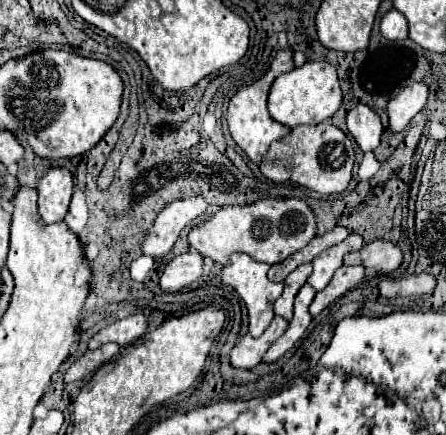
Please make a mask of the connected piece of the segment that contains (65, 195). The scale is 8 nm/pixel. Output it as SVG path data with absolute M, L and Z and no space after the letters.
M51 168L37 182L39 214L47 224L63 220L73 194L73 178L67 168Z

